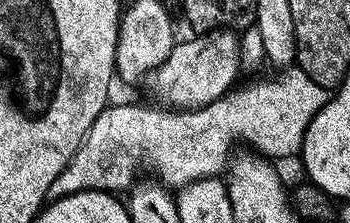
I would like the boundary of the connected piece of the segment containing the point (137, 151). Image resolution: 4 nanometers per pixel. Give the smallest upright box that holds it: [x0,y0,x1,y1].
[50,67,329,199]

